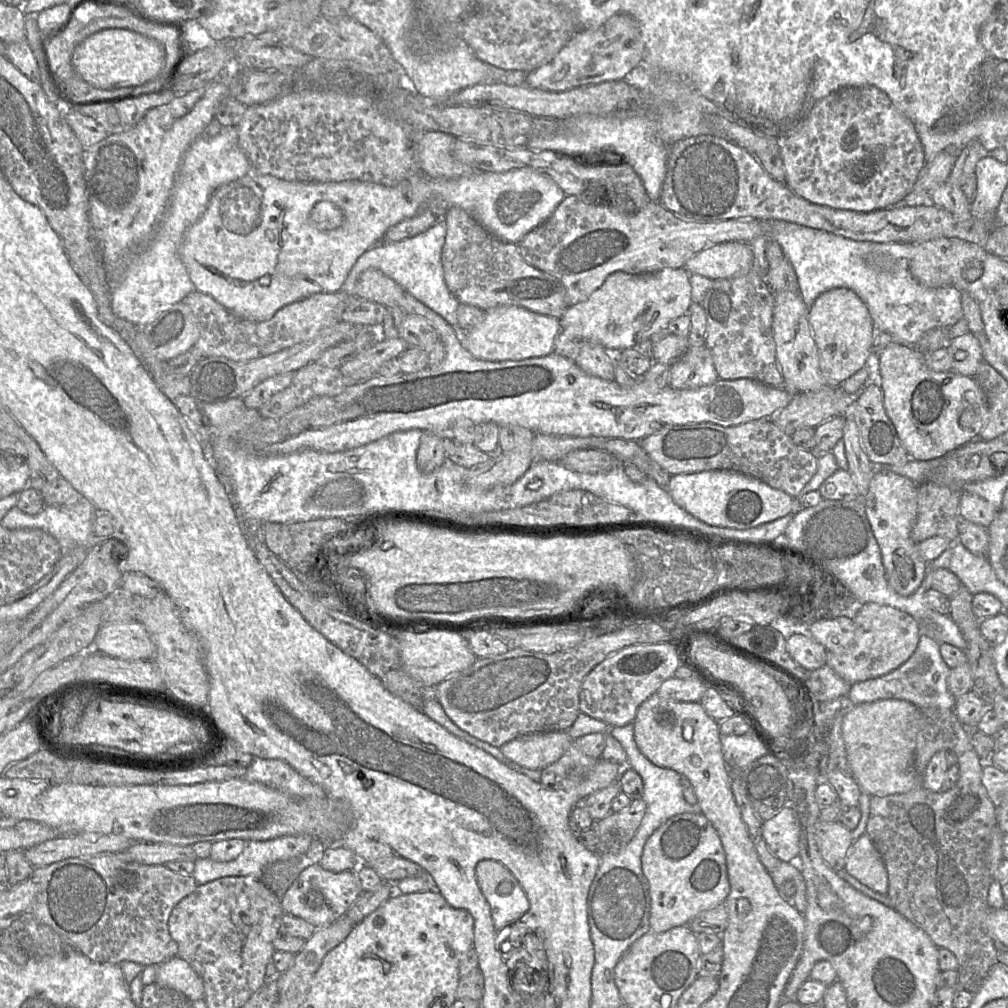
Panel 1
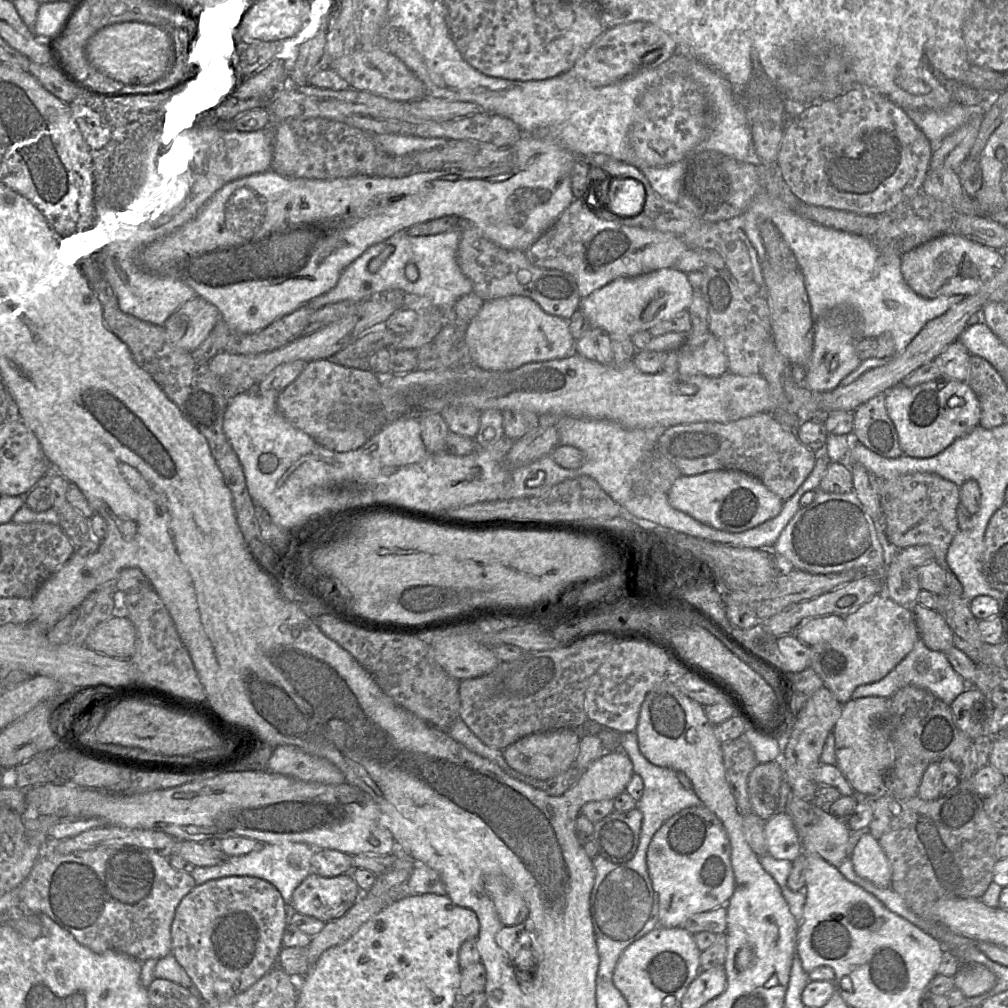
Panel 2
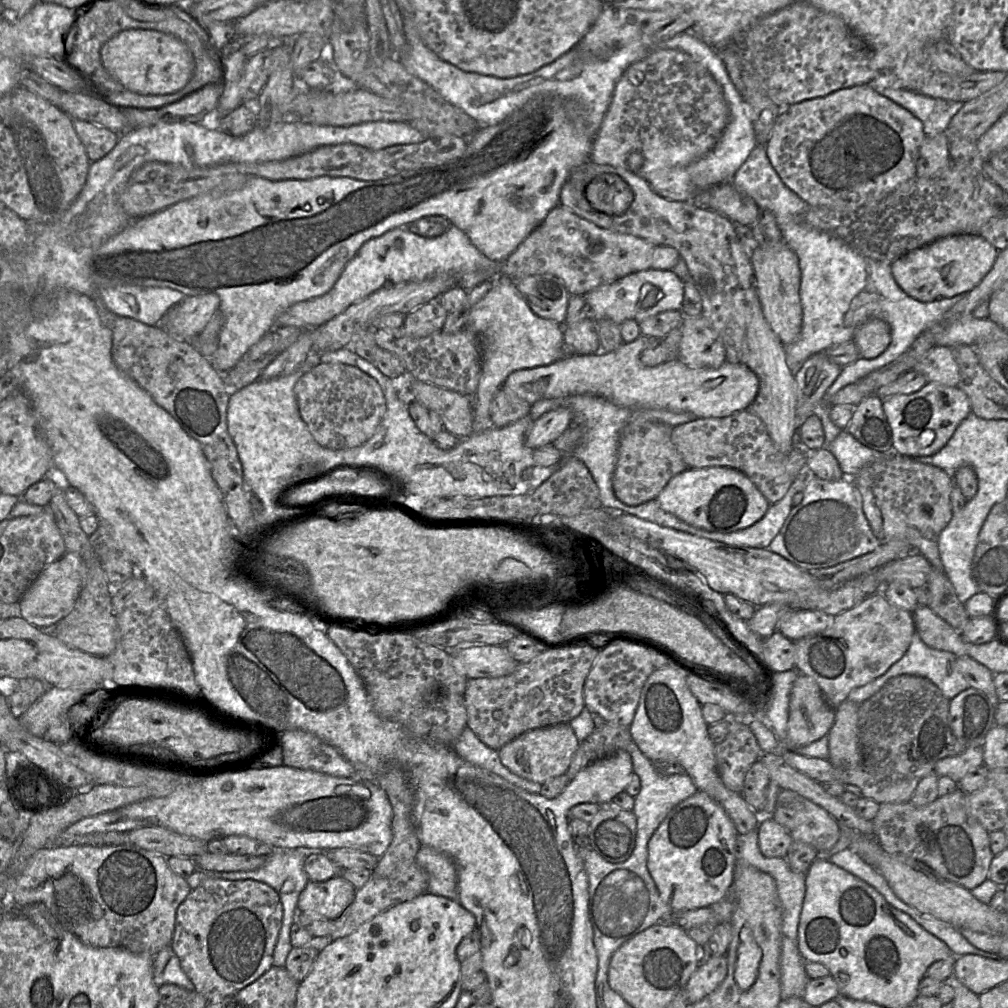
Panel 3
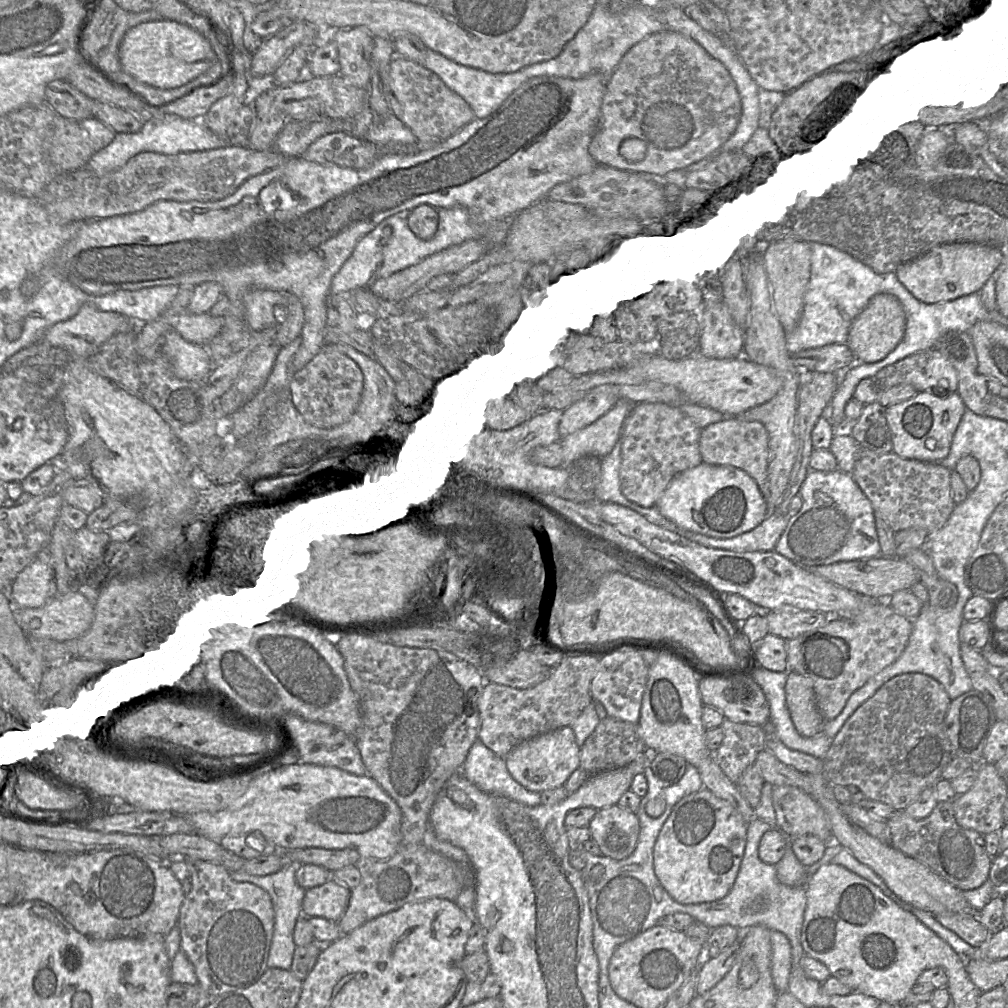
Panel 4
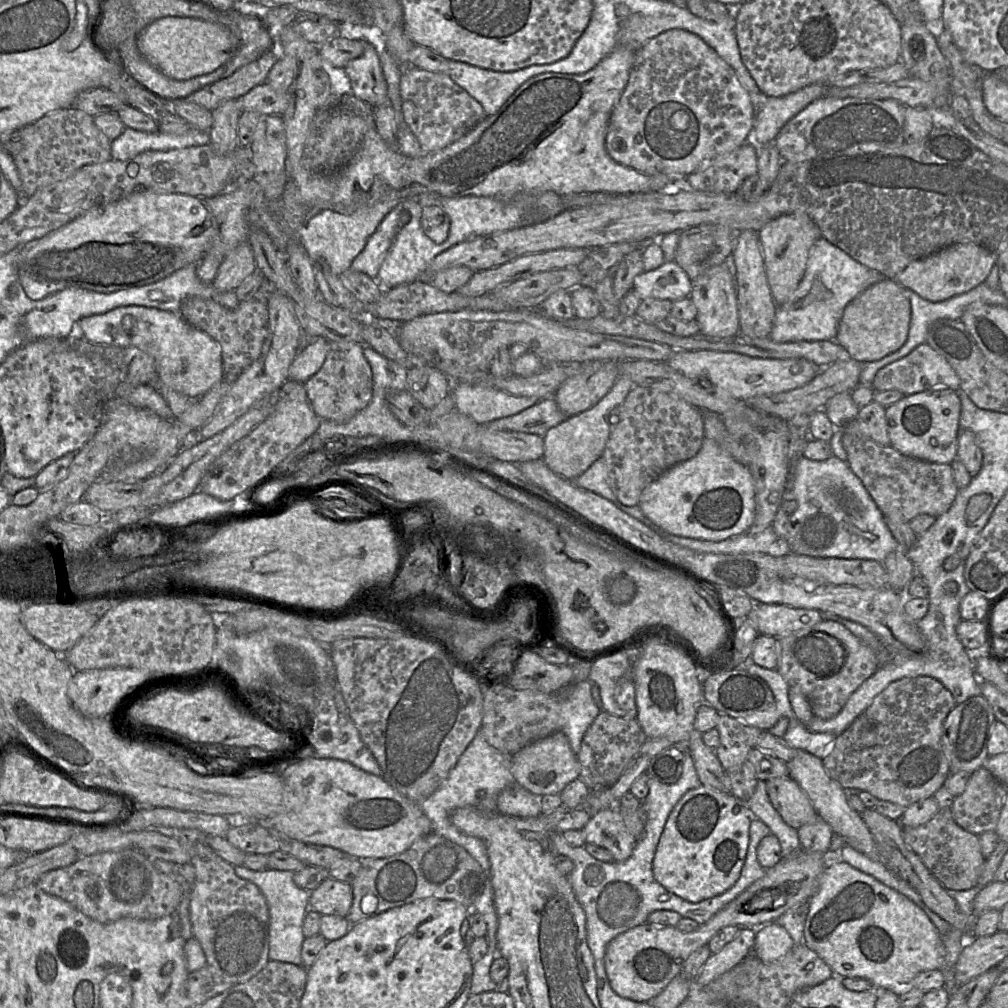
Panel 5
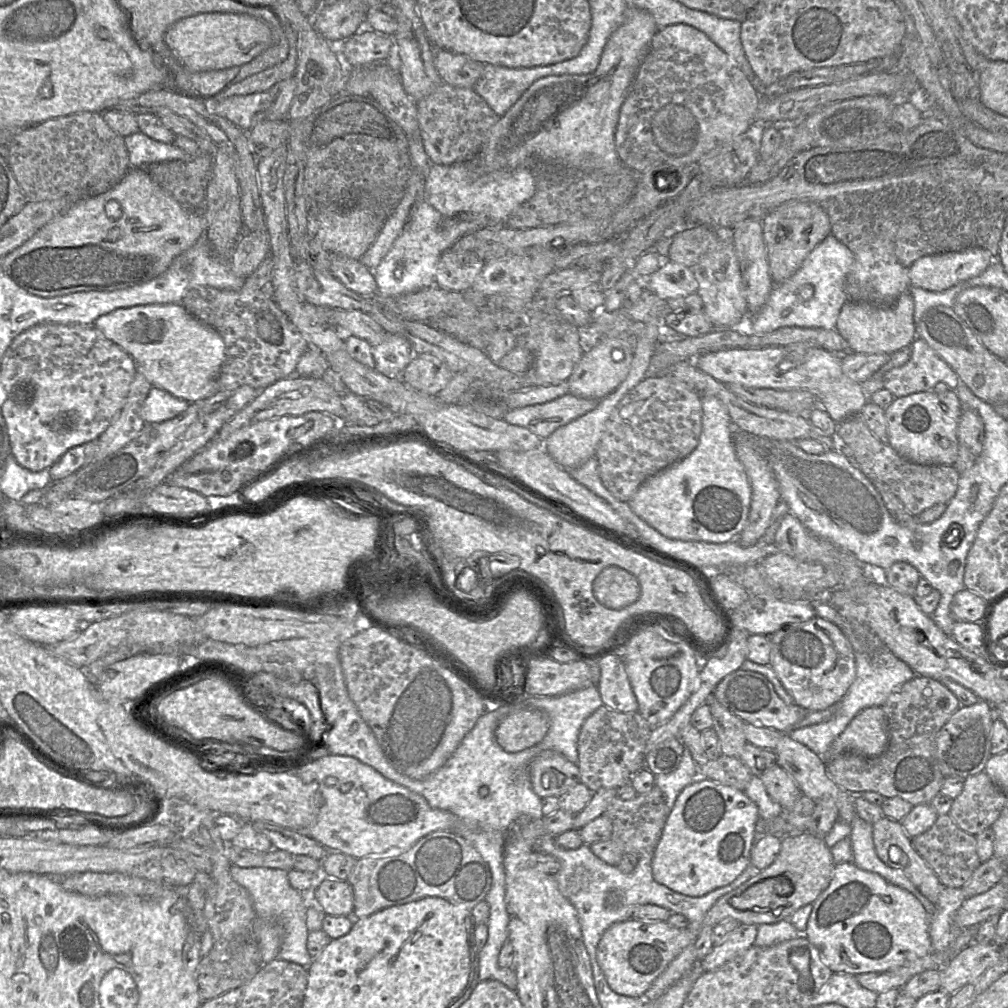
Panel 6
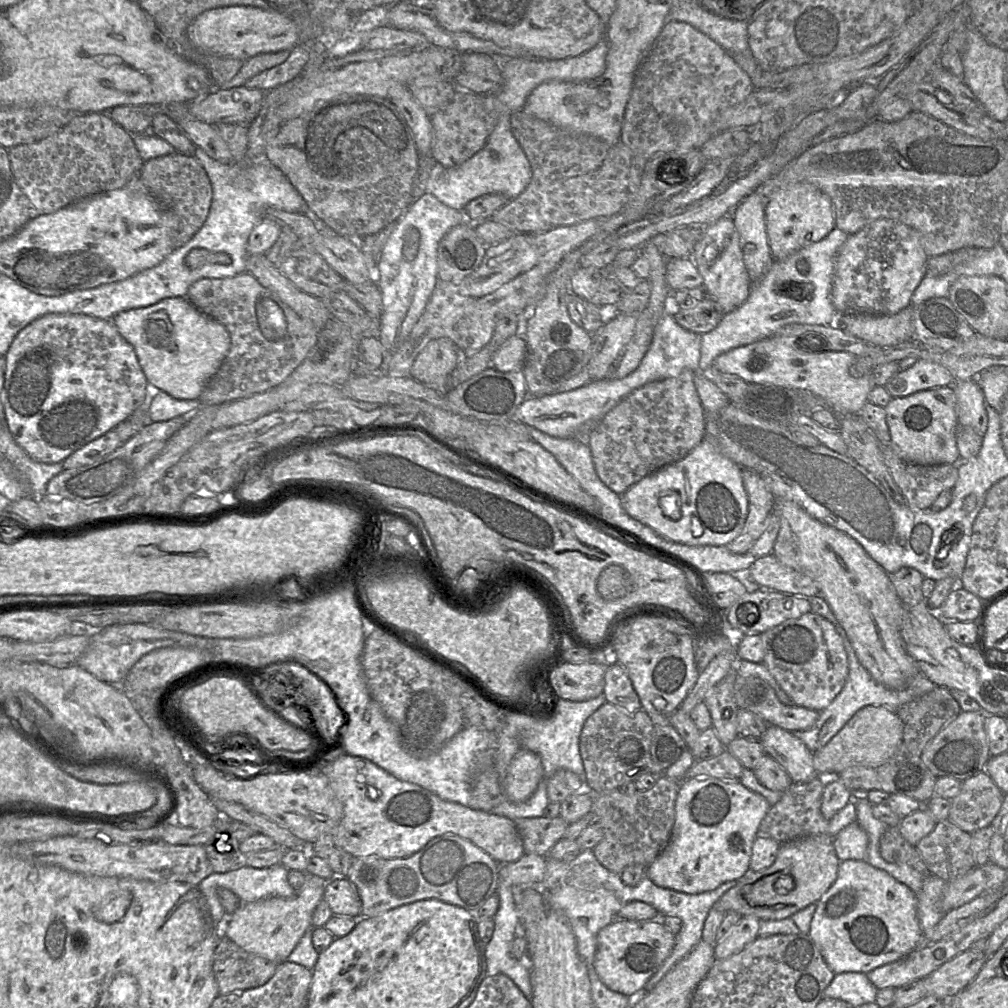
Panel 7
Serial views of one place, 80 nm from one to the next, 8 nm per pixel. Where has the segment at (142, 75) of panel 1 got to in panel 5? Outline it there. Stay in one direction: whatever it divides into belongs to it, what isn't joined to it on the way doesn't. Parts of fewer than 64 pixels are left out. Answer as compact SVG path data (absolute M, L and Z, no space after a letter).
M164 17L146 26L137 37L139 52L164 75L187 80L225 65L236 46L236 37L220 24L197 18Z

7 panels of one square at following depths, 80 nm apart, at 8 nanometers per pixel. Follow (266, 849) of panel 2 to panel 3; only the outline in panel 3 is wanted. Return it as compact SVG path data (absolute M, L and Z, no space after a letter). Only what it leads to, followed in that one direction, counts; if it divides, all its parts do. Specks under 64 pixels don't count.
M296 848L293 850L275 850L272 854L267 856L266 862L263 866L256 870L250 871L204 871L197 868L189 877L191 889L196 888L208 877L222 878L226 880L246 880L251 879L263 882L271 886L278 894L283 906L282 925L279 932L278 940L273 953L273 965L277 967L284 967L286 958L292 949L290 941L290 931L292 924L296 921L298 916L298 898L302 890L309 882L309 878L304 870L304 861L307 855L312 852L326 852L329 850L312 850L309 848Z

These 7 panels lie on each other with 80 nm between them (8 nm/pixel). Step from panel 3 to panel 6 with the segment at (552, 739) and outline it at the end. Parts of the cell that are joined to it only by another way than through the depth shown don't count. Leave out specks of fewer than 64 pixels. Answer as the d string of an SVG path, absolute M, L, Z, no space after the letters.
M546 750L528 764L533 791L541 798L560 797L580 783L578 766L558 752Z

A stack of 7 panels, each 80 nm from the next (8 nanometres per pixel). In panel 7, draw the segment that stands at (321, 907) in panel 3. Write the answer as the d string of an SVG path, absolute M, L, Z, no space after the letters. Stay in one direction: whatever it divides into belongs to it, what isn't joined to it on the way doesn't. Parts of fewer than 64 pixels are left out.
M346 877L326 882L323 900L336 916L360 918L362 903L356 886Z

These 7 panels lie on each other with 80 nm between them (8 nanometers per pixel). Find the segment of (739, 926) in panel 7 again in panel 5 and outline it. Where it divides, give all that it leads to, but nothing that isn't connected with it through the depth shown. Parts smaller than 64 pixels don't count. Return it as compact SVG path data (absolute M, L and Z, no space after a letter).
M740 927L735 937L719 952L711 954L702 966L695 983L704 986L730 970L752 952L757 928Z

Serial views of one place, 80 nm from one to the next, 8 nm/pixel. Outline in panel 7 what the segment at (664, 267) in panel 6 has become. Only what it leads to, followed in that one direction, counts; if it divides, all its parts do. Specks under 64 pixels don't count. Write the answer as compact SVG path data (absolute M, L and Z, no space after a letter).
M691 258L668 259L665 278L671 292L703 286L703 278Z

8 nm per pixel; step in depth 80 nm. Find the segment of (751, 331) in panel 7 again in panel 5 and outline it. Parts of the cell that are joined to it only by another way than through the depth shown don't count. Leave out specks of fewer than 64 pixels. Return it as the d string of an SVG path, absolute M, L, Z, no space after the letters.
M821 237L810 249L805 274L794 294L786 303L777 306L769 338L779 343L836 339L838 325L846 305L864 290L885 279L887 278L882 273L861 264Z

